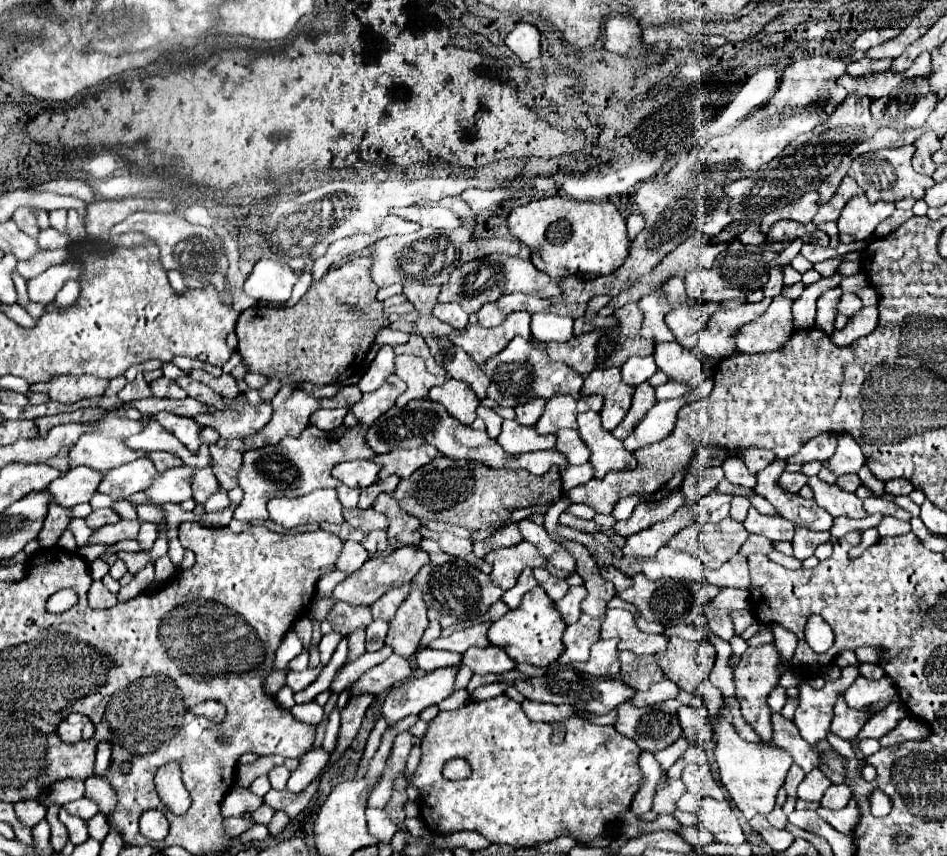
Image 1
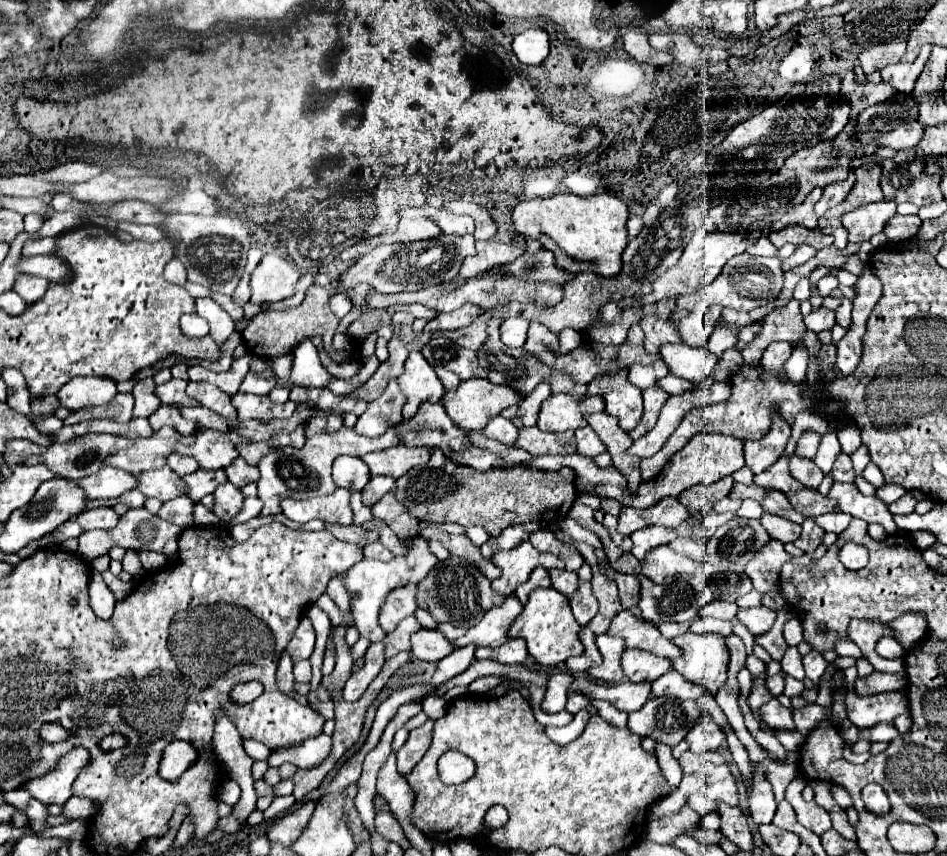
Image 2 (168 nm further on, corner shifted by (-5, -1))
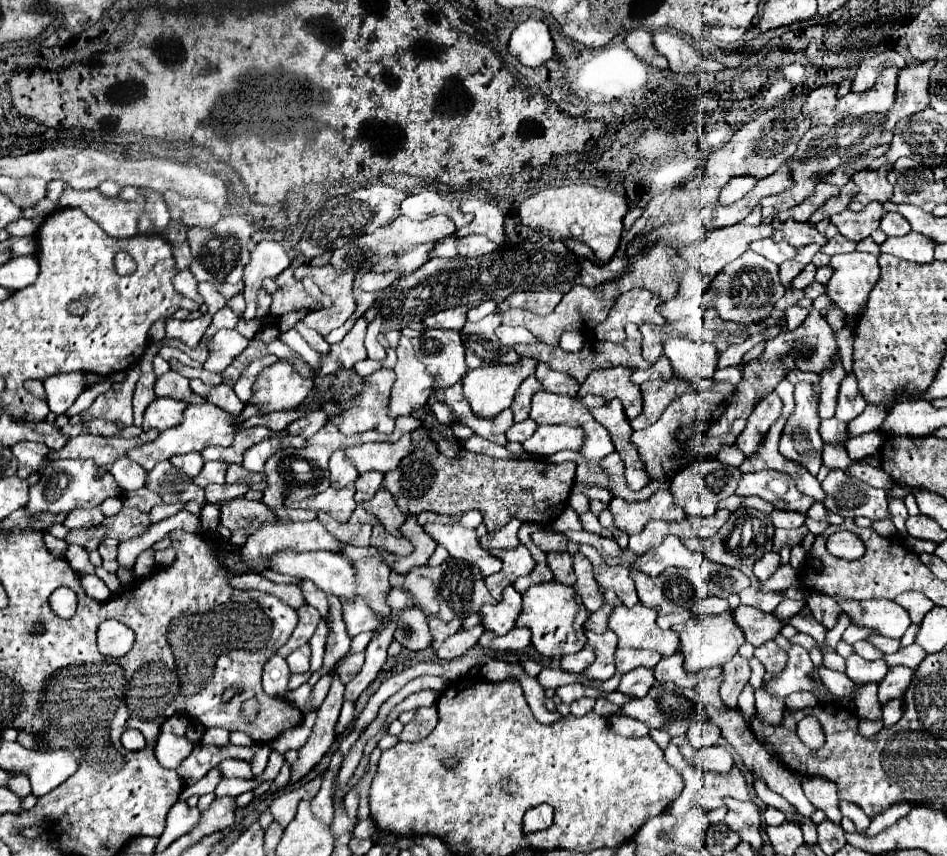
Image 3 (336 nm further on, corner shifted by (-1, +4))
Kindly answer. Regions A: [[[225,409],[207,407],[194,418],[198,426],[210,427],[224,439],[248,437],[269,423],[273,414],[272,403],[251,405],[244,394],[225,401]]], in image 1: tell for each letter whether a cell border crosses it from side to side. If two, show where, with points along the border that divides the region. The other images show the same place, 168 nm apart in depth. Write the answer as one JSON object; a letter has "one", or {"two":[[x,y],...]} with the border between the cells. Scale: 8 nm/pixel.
{"A":"one"}

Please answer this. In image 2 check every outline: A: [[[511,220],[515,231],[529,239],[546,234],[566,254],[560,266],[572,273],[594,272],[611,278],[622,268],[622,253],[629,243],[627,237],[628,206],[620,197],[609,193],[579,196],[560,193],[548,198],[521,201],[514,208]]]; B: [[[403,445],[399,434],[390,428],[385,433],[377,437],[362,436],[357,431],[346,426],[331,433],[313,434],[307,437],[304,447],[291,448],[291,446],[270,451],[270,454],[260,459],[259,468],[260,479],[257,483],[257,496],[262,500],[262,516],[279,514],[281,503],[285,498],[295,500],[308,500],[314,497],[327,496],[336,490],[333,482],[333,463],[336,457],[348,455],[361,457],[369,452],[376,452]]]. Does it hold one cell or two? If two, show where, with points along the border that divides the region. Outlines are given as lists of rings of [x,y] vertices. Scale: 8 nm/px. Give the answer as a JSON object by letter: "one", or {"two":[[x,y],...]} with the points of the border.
{"A":"one","B":"one"}

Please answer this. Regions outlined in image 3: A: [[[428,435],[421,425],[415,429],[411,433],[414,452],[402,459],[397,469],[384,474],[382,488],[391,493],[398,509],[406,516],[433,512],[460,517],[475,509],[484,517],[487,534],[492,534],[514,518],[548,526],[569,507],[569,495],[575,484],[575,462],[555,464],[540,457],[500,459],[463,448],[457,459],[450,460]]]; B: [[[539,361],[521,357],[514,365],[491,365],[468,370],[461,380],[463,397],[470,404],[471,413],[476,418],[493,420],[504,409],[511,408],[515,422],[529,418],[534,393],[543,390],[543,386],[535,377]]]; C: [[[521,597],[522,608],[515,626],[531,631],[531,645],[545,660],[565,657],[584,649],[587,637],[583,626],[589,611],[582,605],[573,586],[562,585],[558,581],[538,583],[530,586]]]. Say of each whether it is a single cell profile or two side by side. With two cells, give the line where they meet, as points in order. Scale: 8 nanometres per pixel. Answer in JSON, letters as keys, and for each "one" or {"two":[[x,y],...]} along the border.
{"A":"one","B":{"two":[[534,375],[529,376],[518,387],[511,402],[511,407]]},"C":"one"}

